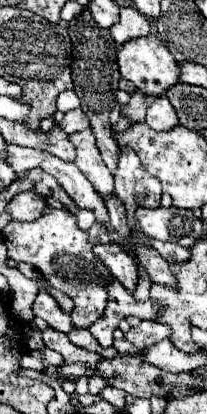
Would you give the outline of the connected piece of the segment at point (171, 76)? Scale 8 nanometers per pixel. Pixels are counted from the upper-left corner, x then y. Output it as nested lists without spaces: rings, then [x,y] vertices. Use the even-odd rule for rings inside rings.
[[[150,34],[146,38],[134,38],[126,44],[122,44],[116,60],[118,60],[118,68],[120,68],[122,78],[130,80],[138,90],[142,90],[148,96],[160,96],[172,84],[178,82],[178,64],[172,58],[172,54],[168,52],[168,48],[154,34]]]

